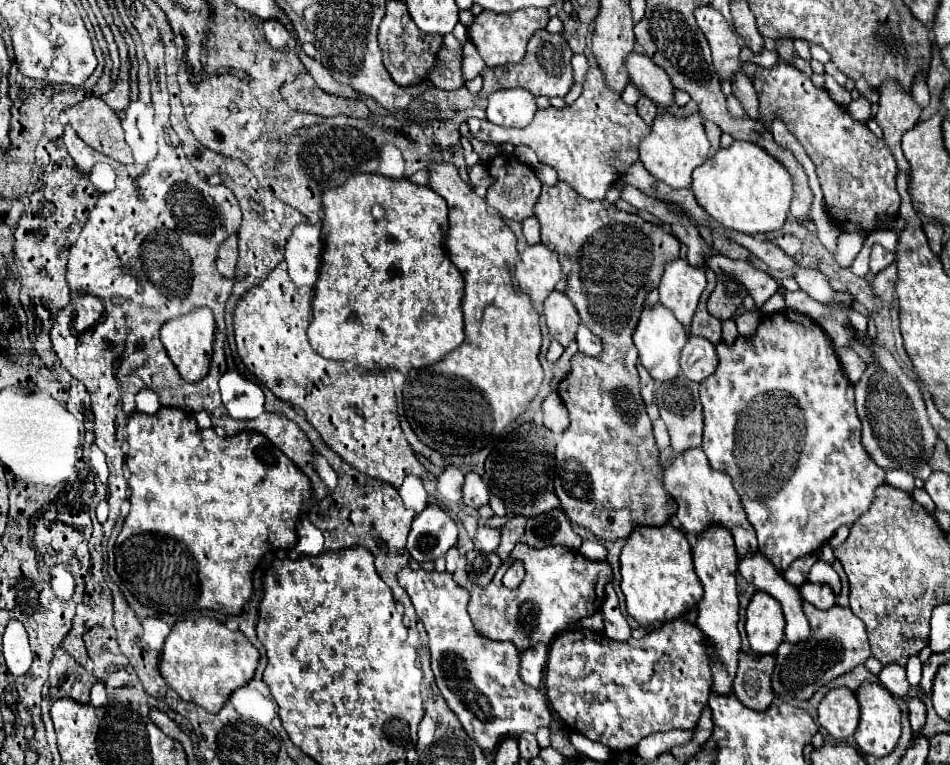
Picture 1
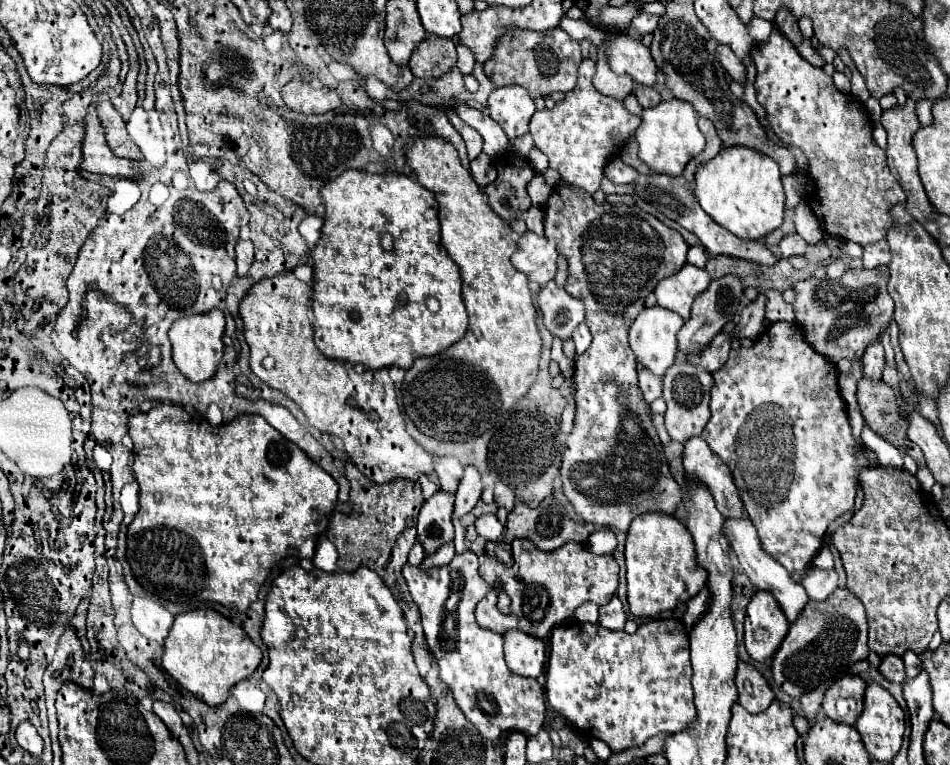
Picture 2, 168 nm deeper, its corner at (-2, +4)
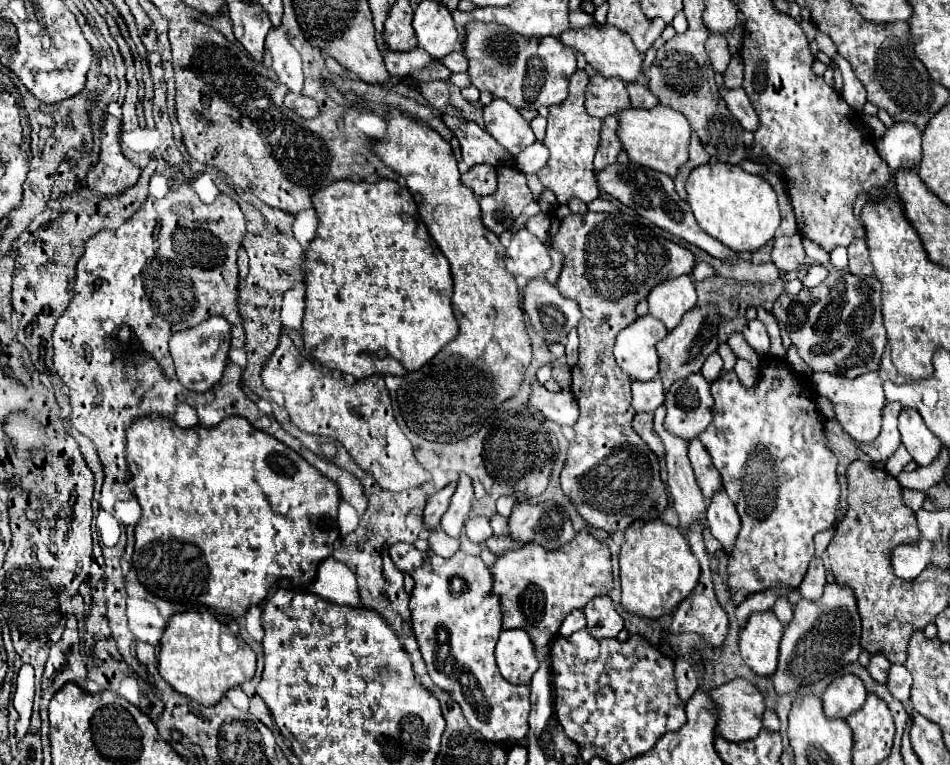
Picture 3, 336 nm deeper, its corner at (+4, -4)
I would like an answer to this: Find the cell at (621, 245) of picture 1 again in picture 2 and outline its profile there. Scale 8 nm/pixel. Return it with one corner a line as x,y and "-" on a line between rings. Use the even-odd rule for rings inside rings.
559,185
547,201
545,235
557,241
557,251
563,253
569,263
565,289
585,303
585,323
593,335
591,347
575,361
573,381
577,385
577,415
573,433
567,437
567,451
563,455
563,493
587,523
625,533
629,523
639,513
661,511
671,515
683,501
681,487
669,473
661,441
651,423
651,409
637,387
637,359
629,349
627,331
635,317
645,309
645,297
655,289
655,283
677,273
687,263
689,245
681,233
663,225
639,207
609,203
597,205
589,193
569,185

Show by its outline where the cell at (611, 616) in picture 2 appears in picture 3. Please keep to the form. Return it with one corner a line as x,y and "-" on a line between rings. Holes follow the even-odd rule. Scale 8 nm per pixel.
607,595
591,599
585,609
587,617
587,631
595,639
605,639
605,637
617,637
617,633
623,629
623,619
615,611
611,599

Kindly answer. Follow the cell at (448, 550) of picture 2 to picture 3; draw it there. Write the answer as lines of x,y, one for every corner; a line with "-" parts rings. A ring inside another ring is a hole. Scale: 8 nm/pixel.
441,529
429,531
427,541
429,541
429,547
431,547
437,555
441,555
441,557
451,557
451,555
459,549
459,539
449,537
449,535
447,535
445,531
441,531

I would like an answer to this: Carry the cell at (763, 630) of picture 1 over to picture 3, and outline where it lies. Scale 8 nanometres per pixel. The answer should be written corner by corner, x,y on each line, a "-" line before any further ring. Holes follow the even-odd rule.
773,611
753,613
739,633
739,651
743,661
763,677
773,675
777,667
777,651
783,625

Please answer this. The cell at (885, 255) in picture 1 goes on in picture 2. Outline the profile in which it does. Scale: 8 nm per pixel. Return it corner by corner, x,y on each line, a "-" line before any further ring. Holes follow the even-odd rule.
875,241
875,243
869,243
867,247
863,247
863,267
865,269
875,269
875,267
881,267
881,265
887,265
889,263
889,247
887,247
887,241

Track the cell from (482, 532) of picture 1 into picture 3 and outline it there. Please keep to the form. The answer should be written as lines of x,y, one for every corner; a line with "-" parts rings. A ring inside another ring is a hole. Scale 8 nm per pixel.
471,517
465,523
465,533
473,543
485,543
493,535
487,517

